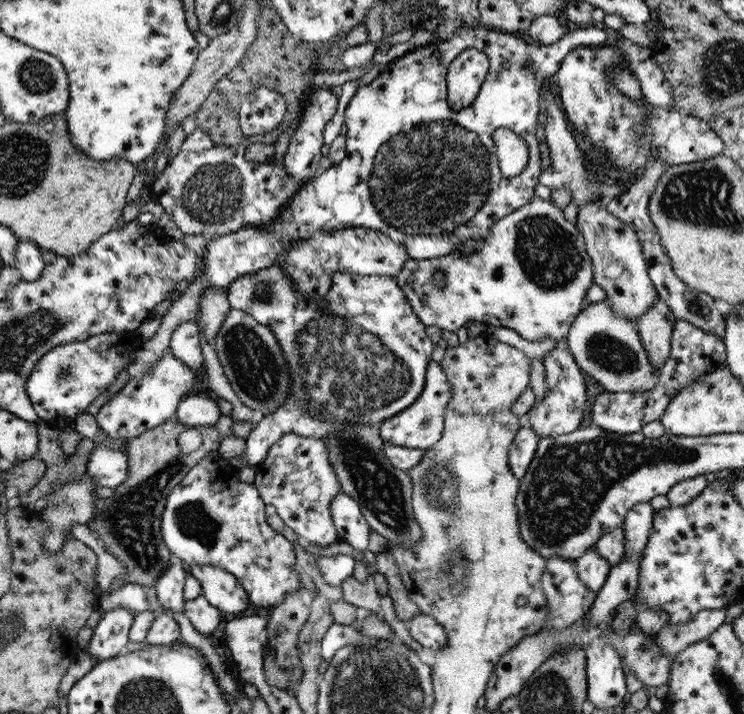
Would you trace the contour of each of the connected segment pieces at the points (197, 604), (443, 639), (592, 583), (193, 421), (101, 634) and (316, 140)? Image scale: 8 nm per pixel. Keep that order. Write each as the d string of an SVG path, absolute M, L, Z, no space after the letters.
M204 595L184 603L184 614L200 634L209 637L216 630L224 616L214 608Z
M424 613L414 616L407 622L408 632L424 648L442 648L447 645L447 635L443 626L435 618Z
M592 545L592 548L574 560L574 564L576 564L576 571L582 583L598 594L598 591L602 589L606 582L606 577L612 565L598 553L596 545Z
M193 395L182 400L174 416L190 427L217 428L221 413L217 400L212 396Z
M118 605L104 613L93 629L88 648L80 652L89 653L96 663L117 657L128 644L135 615L132 609L124 605Z
M320 89L312 93L310 99L306 103L299 126L296 128L292 136L290 137L287 147L286 155L284 156L283 166L290 177L296 179L296 181L302 181L302 179L314 178L320 170L320 159L323 157L321 148L323 145L323 132L326 123L330 121L332 116L336 113L338 106L338 97L333 94L331 89Z

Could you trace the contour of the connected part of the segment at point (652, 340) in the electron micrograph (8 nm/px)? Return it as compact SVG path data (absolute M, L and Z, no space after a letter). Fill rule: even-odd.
M656 296L656 302L638 318L637 330L646 350L650 367L658 372L664 367L671 351L671 334L676 323L672 310Z

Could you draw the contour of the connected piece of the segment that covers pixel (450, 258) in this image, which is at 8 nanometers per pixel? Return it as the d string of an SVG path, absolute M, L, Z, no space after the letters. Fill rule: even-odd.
M534 198L518 210L492 223L490 231L478 248L470 254L454 251L440 258L408 259L396 276L414 314L425 326L439 326L457 331L470 321L487 322L490 329L512 328L532 341L544 337L566 340L574 319L584 308L586 288L593 283L592 258L588 256L583 234L575 224L566 220L563 211L551 200ZM439 274L444 276L444 287L439 286Z

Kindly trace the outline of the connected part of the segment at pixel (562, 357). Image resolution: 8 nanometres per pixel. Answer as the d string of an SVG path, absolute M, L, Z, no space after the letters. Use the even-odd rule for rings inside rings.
M561 345L546 352L542 362L548 395L525 415L525 423L531 426L539 439L569 434L581 429L584 416L588 414L588 392L582 370L575 362L573 354L566 345Z

